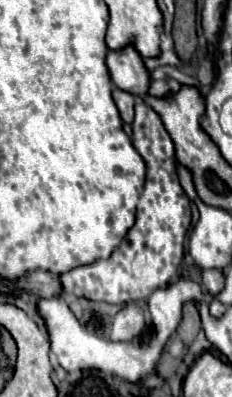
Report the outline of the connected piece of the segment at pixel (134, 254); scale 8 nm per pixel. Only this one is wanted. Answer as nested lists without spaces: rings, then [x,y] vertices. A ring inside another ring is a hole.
[[[136,102],[136,118],[132,130],[134,146],[146,162],[146,186],[136,210],[136,224],[108,260],[80,266],[60,276],[64,290],[80,298],[110,304],[148,300],[154,290],[162,288],[178,272],[178,266],[184,258],[184,238],[192,216],[190,200],[176,176],[172,140],[168,138],[160,116],[144,102]]]

